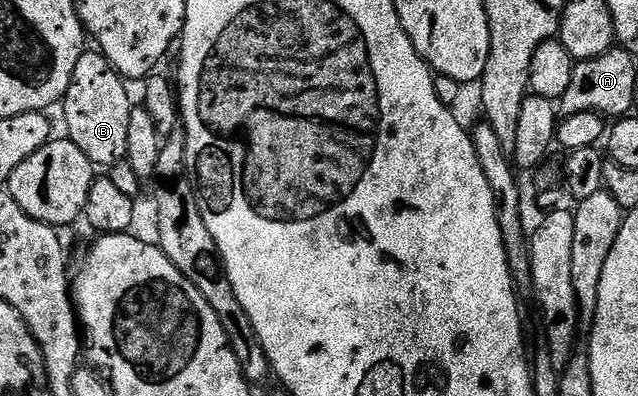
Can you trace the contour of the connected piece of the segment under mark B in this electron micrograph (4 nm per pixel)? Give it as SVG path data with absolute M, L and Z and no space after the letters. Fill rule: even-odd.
M97 50L83 51L80 62L76 62L76 70L72 70L72 82L60 104L66 115L65 135L76 147L84 150L86 157L96 166L117 164L126 155L128 118L132 107L126 88L127 81Z

